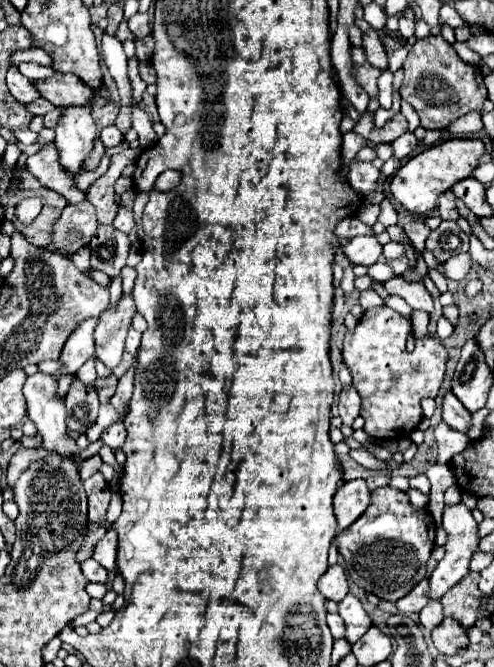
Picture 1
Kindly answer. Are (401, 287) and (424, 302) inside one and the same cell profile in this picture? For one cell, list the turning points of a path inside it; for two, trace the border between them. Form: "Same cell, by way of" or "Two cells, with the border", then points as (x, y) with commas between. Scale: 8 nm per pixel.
Same cell, by way of (414, 290)

